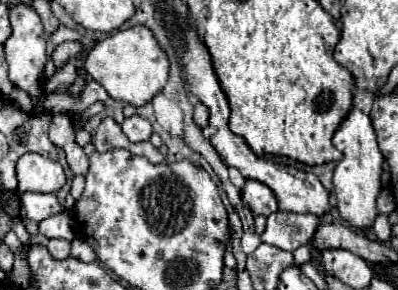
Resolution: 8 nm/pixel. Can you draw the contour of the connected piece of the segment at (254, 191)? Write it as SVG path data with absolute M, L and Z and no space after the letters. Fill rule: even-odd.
M246 180L246 184L244 184L240 196L242 196L244 206L246 206L252 214L268 216L268 214L272 214L272 212L278 210L274 192L272 192L268 186L262 186L262 182Z

